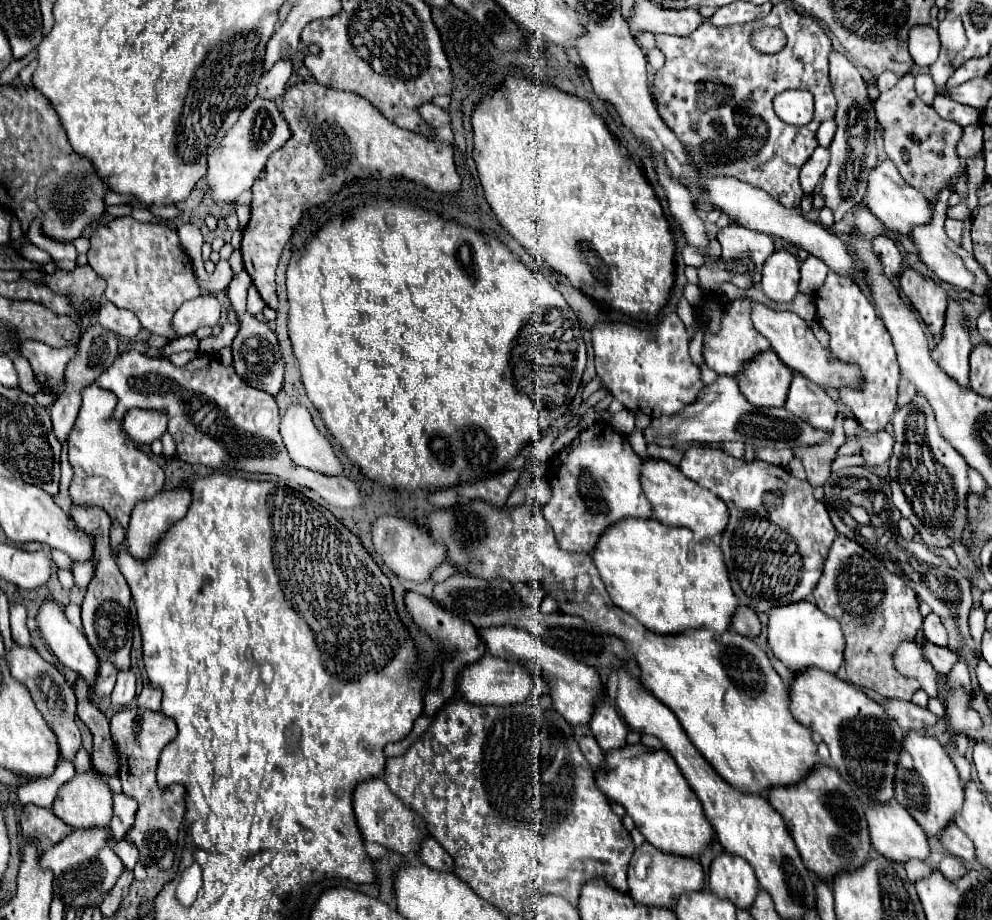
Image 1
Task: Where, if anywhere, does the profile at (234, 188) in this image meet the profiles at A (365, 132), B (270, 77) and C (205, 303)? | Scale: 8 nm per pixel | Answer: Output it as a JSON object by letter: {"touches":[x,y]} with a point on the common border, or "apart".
{"A":{"touches":[284,142]},"B":{"touches":[265,98]},"C":"apart"}

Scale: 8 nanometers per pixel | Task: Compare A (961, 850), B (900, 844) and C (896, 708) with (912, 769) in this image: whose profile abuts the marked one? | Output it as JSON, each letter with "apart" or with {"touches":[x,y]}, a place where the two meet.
{"A":{"touches":[945,829]},"B":{"touches":[913,818]},"C":{"touches":[915,730]}}

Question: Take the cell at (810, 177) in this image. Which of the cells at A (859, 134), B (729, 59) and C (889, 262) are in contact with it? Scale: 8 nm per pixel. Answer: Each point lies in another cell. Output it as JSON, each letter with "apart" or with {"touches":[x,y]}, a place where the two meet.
{"A":{"touches":[827,166]},"B":{"touches":[801,169]},"C":"apart"}

